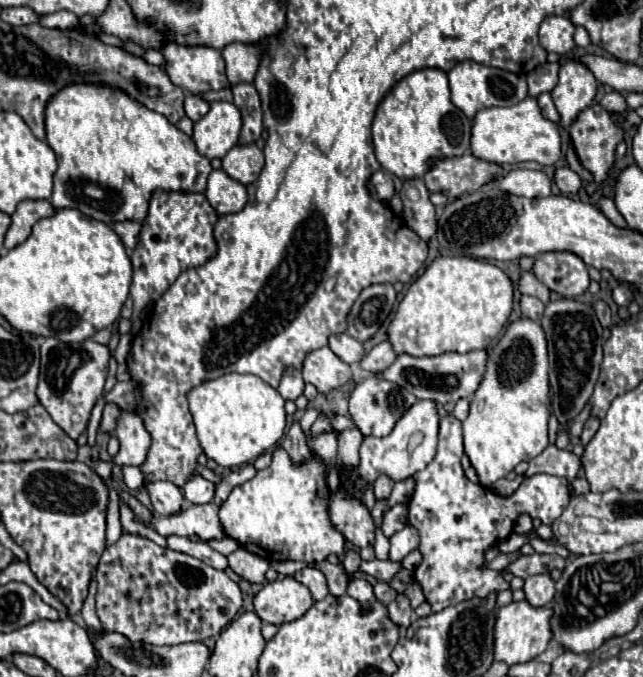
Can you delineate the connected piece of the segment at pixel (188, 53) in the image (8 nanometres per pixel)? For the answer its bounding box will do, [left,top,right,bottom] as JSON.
[161,43,229,93]

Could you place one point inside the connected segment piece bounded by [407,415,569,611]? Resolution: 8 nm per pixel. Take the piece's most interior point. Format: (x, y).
(457, 520)

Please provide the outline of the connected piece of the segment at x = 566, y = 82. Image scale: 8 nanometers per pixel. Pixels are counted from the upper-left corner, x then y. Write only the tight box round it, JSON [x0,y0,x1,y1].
[551,63,597,127]

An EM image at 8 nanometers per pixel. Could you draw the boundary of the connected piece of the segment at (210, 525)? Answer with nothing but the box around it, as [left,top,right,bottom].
[147,503,225,541]

